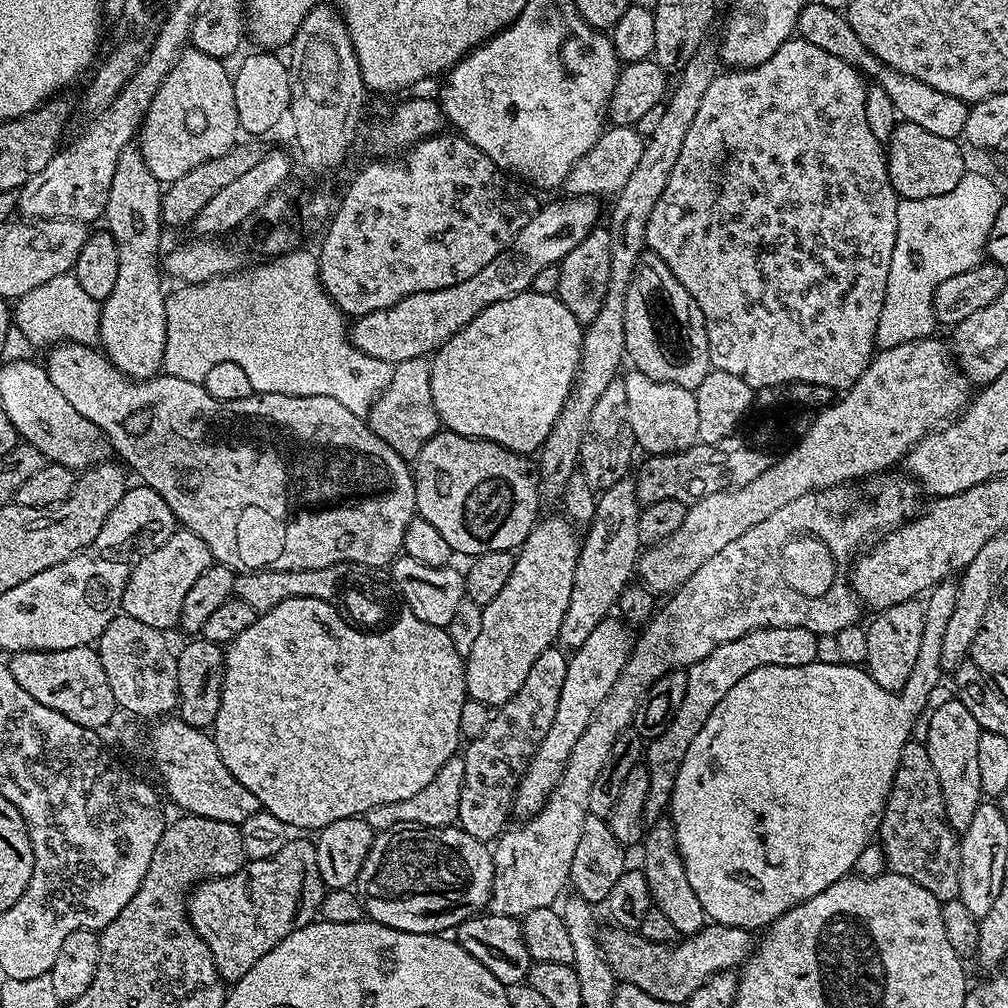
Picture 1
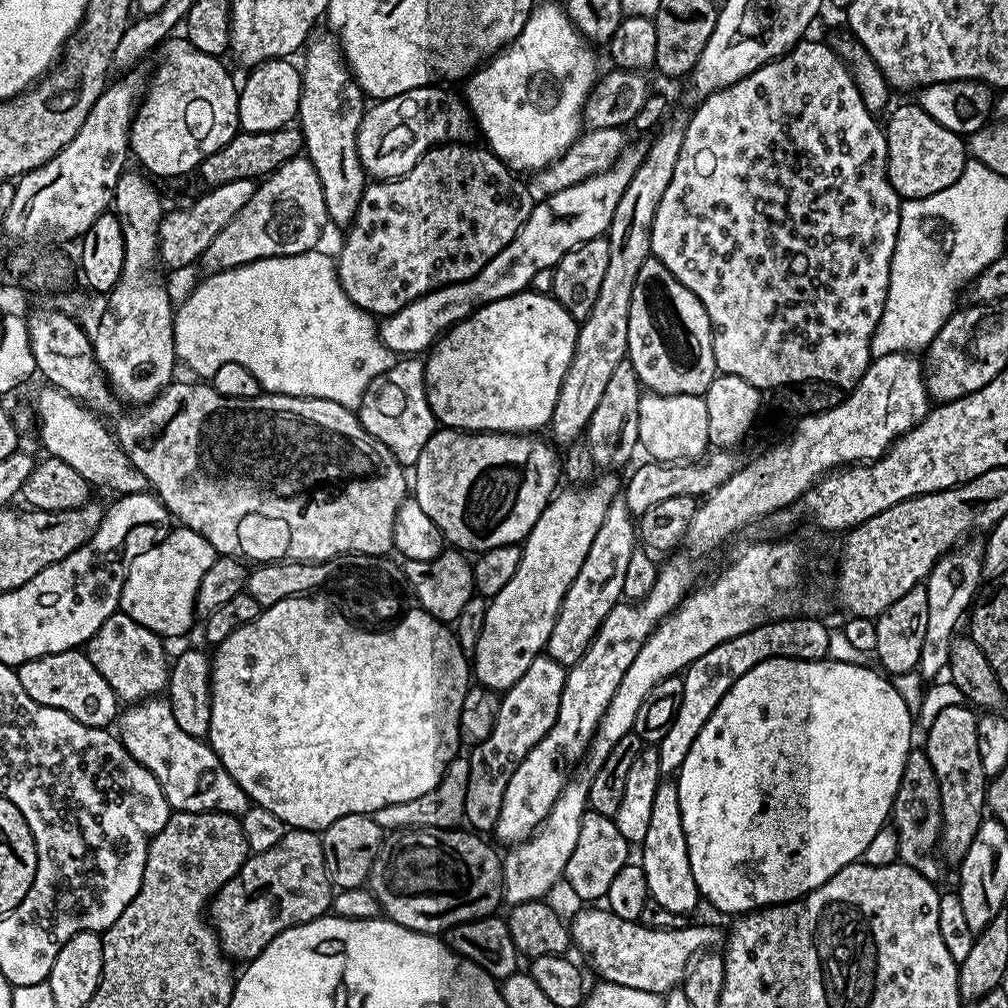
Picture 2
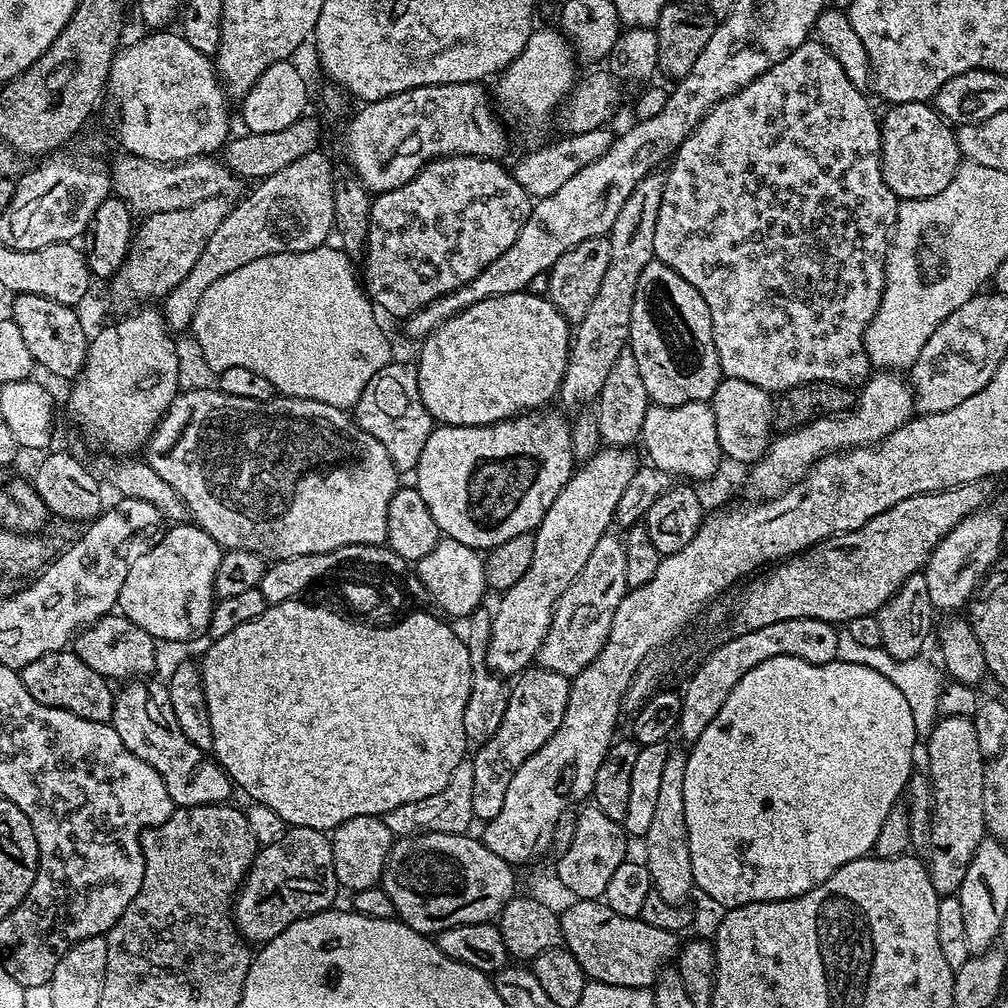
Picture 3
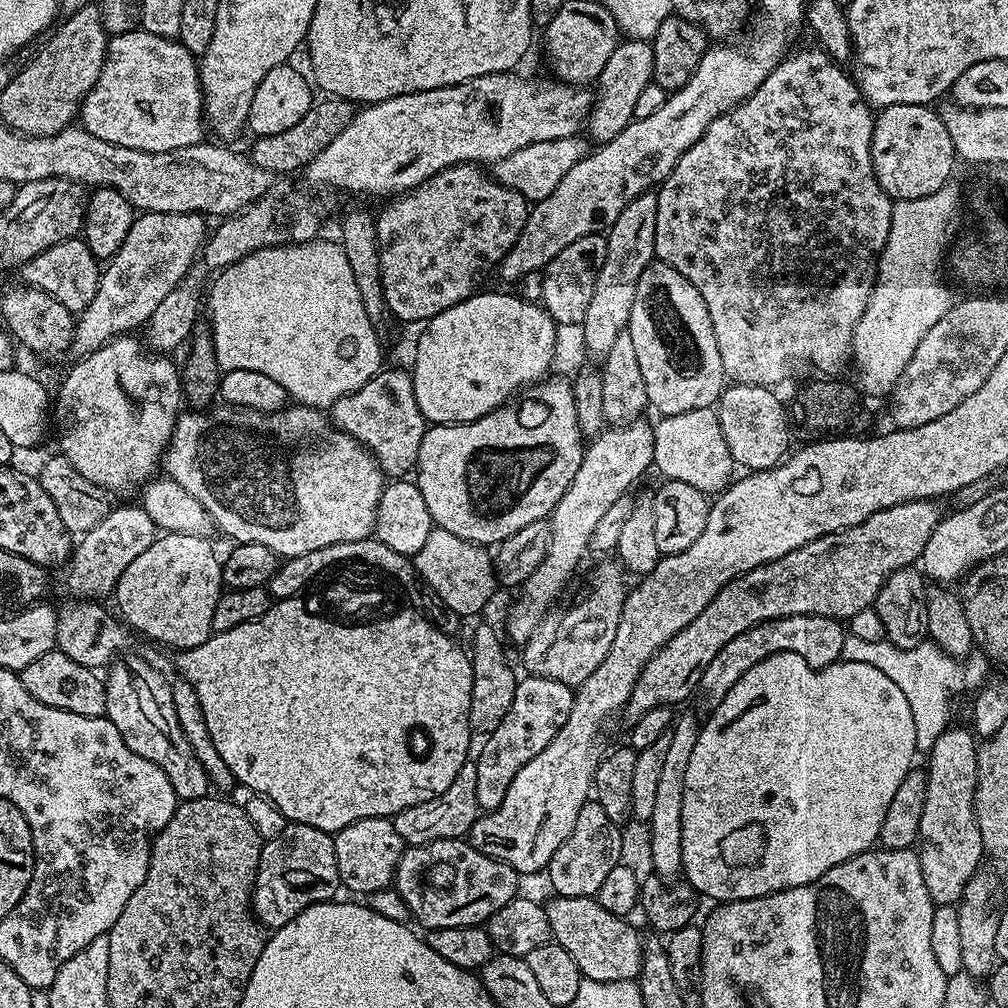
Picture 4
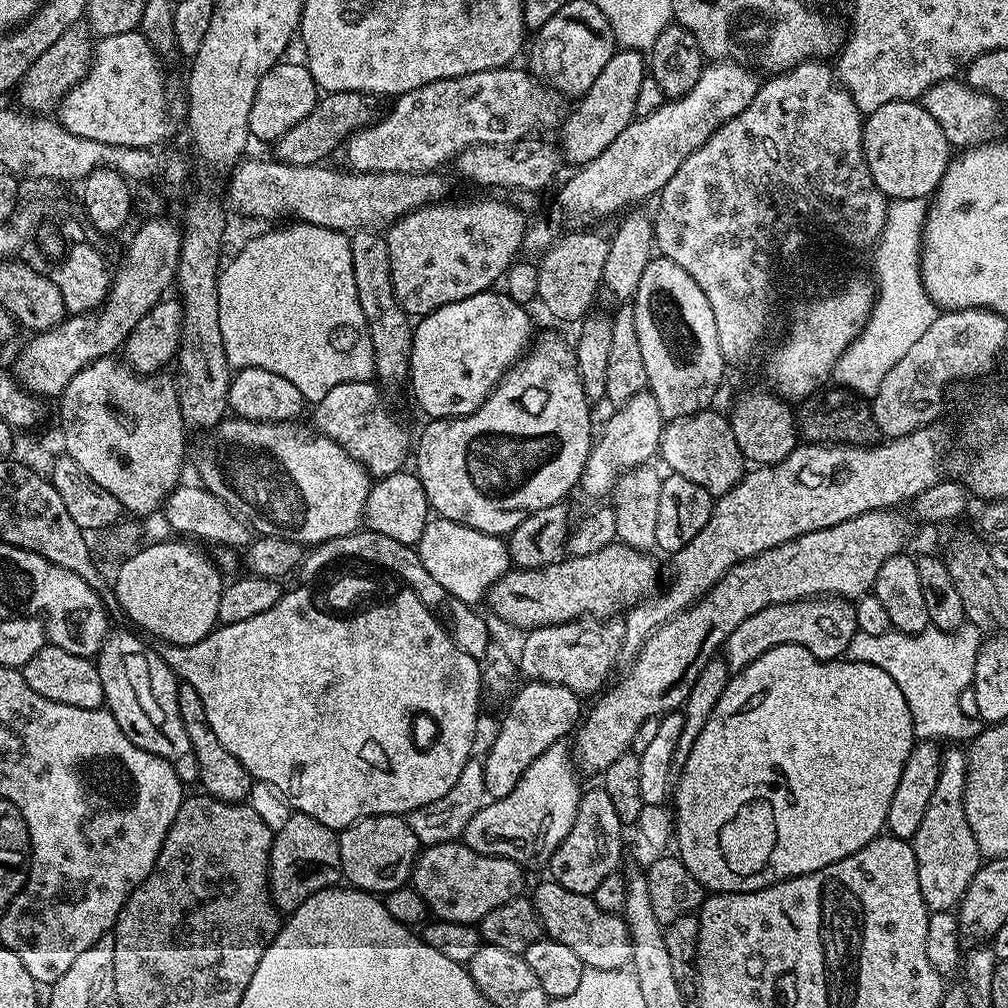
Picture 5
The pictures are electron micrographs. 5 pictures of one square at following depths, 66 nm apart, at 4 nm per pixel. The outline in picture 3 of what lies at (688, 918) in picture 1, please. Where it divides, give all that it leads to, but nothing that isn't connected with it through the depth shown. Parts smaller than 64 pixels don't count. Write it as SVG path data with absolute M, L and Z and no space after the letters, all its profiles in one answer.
M669 751L666 767L662 770L654 818L650 821L650 830L646 830L642 838L646 844L646 862L651 887L666 903L675 905L683 905L687 901L687 896L694 892L688 823L686 822L686 801L682 794L682 782L686 782L687 761L687 751Z

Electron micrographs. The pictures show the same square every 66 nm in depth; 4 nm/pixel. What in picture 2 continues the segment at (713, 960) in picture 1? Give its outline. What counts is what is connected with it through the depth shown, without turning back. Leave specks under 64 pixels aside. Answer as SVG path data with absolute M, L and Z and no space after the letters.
M584 906L573 920L570 920L572 944L588 956L596 967L601 981L618 986L630 986L630 990L646 990L667 994L683 985L693 960L707 953L717 944L723 945L725 933L708 924L692 924L676 928L649 928L635 920L618 918L618 914L604 906Z

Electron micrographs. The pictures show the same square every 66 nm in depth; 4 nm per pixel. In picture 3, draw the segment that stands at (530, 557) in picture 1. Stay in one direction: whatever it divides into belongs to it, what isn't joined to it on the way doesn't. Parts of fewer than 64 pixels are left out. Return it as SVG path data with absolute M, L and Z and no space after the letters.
M604 446L594 458L583 461L573 471L566 486L554 498L550 510L534 530L534 558L526 574L499 597L500 605L492 613L492 633L486 654L488 669L497 676L512 678L539 657L540 647L550 630L558 598L578 578L586 558L590 558L598 538L613 527L616 507L630 478L638 467L633 449L628 446Z

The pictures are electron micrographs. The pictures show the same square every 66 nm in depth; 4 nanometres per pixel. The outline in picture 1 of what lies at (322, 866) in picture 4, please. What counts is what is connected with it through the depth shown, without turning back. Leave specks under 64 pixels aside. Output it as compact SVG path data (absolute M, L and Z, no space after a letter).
M289 839L278 854L261 860L248 860L246 873L248 872L248 888L244 888L243 871L235 872L232 876L220 876L217 880L205 880L204 883L196 885L186 897L186 911L192 928L206 942L210 954L214 958L214 966L218 970L220 979L225 982L241 980L282 938L286 938L294 930L305 928L317 919L320 911L320 903L325 894L325 886L318 874L318 858L316 857L316 846L311 839L296 840Z

